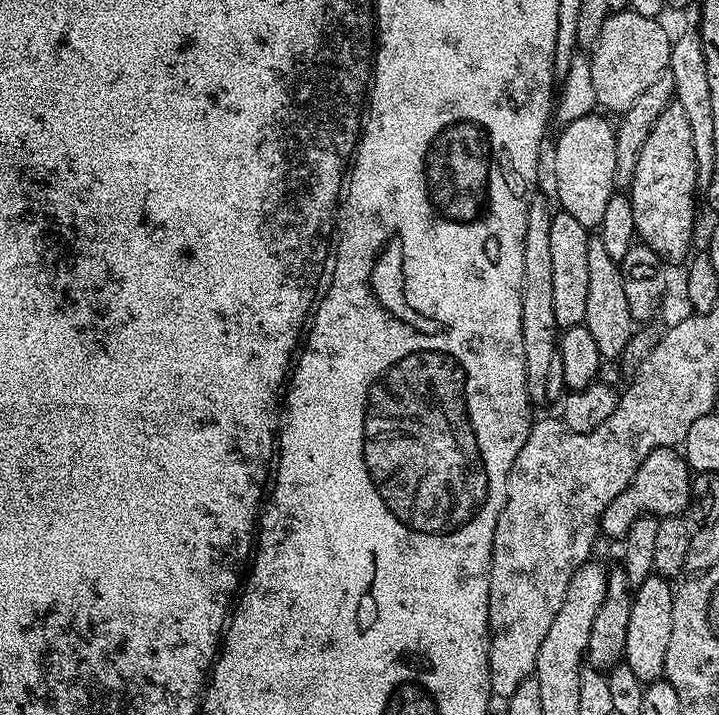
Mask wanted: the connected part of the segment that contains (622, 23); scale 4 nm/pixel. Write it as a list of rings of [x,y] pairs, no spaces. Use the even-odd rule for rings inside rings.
[[[625,10],[612,12],[602,26],[602,34],[590,52],[590,78],[594,78],[597,105],[609,113],[622,114],[634,106],[644,91],[668,71],[673,37],[668,36],[659,19],[642,18],[642,14]]]

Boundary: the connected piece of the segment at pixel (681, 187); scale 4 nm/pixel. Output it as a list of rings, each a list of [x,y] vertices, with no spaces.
[[[671,103],[658,114],[658,122],[654,122],[654,130],[650,130],[650,138],[646,138],[646,146],[638,154],[638,166],[634,170],[634,178],[630,185],[630,199],[633,206],[635,235],[639,243],[650,246],[661,261],[676,264],[687,261],[692,248],[692,231],[696,228],[696,163],[694,162],[694,138],[690,134],[690,122],[678,103]]]

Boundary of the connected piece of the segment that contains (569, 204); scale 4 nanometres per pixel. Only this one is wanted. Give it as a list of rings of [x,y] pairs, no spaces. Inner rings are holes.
[[[593,114],[583,116],[574,122],[563,125],[559,129],[560,137],[556,140],[556,149],[552,152],[552,174],[556,178],[556,196],[560,199],[559,207],[566,214],[571,214],[582,226],[589,230],[599,229],[602,218],[605,217],[606,206],[617,191],[616,175],[614,174],[614,142],[616,129],[613,121],[608,121],[607,115]]]

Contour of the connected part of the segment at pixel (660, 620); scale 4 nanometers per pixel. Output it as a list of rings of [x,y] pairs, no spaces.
[[[650,575],[633,591],[630,606],[630,627],[626,630],[626,650],[623,663],[634,670],[639,680],[651,682],[664,675],[666,646],[670,646],[670,626],[674,622],[672,597],[674,588],[665,577]]]

